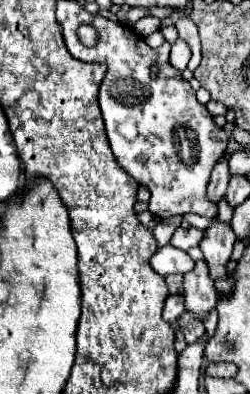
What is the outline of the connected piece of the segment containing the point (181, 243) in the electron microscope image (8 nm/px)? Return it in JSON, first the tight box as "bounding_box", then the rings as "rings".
{"bounding_box":[169,227,203,251],"rings":[[[179,227],[179,229],[173,233],[173,237],[171,237],[169,243],[171,243],[173,247],[179,247],[179,249],[187,251],[187,249],[199,245],[201,237],[203,237],[203,231],[201,231],[201,229],[195,229],[195,227],[181,229],[181,227]]]}

